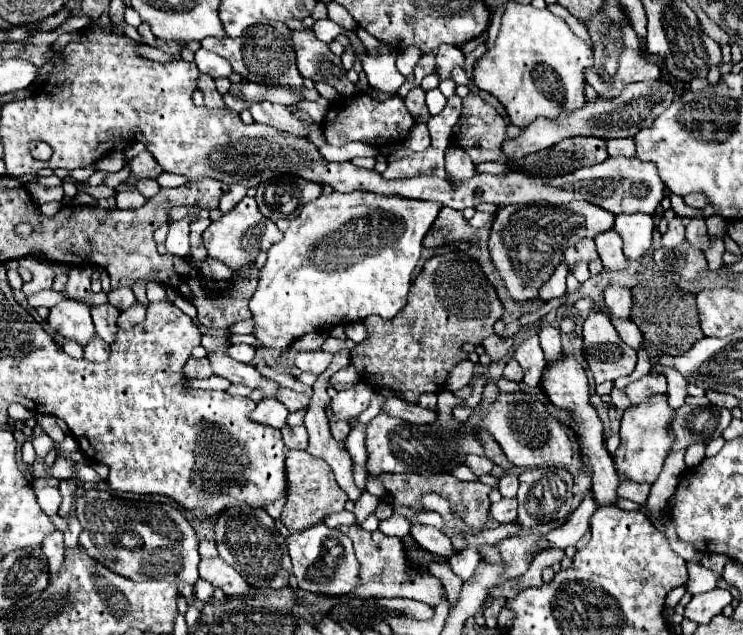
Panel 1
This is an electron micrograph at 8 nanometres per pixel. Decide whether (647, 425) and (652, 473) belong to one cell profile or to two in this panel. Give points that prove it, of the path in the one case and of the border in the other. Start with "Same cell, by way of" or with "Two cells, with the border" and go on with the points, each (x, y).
Same cell, by way of (649, 449)

